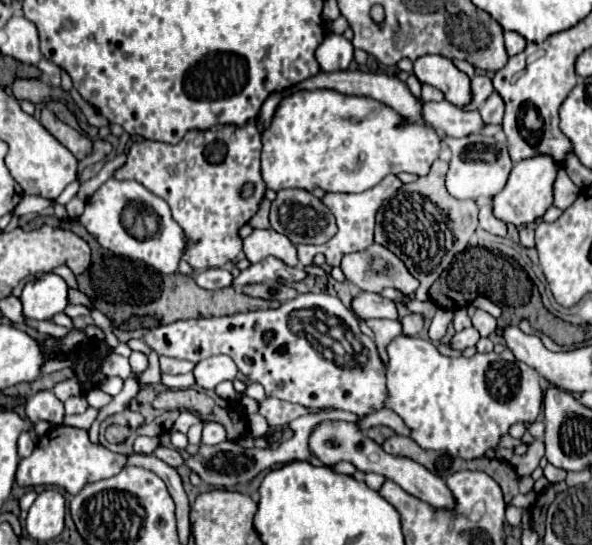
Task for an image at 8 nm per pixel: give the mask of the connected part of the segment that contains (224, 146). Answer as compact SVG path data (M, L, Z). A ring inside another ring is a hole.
M248 121L244 125L226 125L222 129L208 129L208 131L188 131L184 139L176 145L158 143L158 141L134 141L126 163L114 171L114 179L128 179L138 181L144 185L150 193L162 197L172 211L174 221L182 227L186 237L186 247L182 253L182 259L188 261L188 265L196 271L208 269L208 267L222 267L224 263L232 261L242 251L242 239L238 231L256 215L266 187L264 179L260 175L260 131L254 121ZM244 183L254 183L256 191L250 199L240 197L240 187Z

